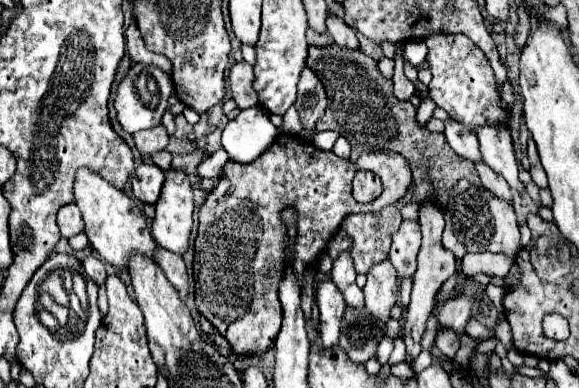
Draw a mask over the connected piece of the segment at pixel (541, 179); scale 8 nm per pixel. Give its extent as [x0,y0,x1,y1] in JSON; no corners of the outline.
[529,139,547,187]

